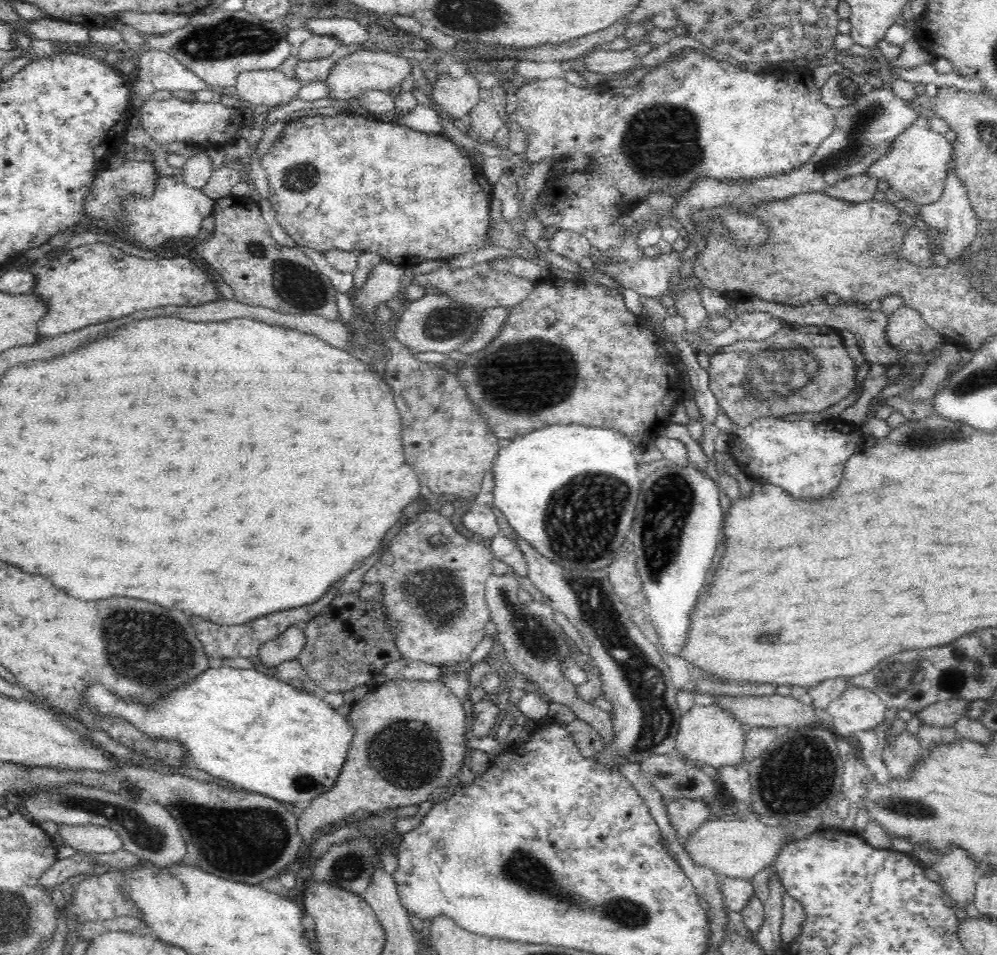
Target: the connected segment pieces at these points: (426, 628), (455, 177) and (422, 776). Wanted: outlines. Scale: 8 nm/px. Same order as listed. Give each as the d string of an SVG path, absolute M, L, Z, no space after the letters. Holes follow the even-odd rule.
M434 510L424 511L417 516L414 521L407 522L402 528L402 532L393 538L390 548L380 557L380 560L367 570L363 575L363 581L366 584L382 584L383 598L381 603L383 604L387 620L389 620L389 630L391 630L391 636L393 636L393 641L395 646L400 651L402 657L408 660L413 660L414 662L425 662L426 664L431 664L432 666L452 666L452 664L460 664L460 662L466 662L476 646L482 642L483 638L486 637L486 625L491 625L490 623L490 609L488 609L488 603L486 603L486 580L491 575L492 572L492 557L493 553L491 548L486 546L481 541L478 540L467 540L466 536L461 535L456 531L455 519L446 518ZM436 534L441 534L446 536L450 542L448 546L435 546L432 544L430 538L436 536Z
M349 113L329 114L328 116L303 116L289 122L286 128L277 136L274 146L262 156L262 167L268 173L272 208L275 210L278 223L293 238L295 243L306 248L312 248L322 253L326 250L346 250L348 252L375 252L384 261L403 268L411 268L426 260L451 259L455 254L466 254L480 250L488 237L490 228L490 202L493 198L493 186L484 176L479 161L460 153L460 147L444 134L425 133L400 126L395 122L383 122L364 116Z
M398 680L386 681L380 686L372 687L358 702L354 702L351 705L351 711L347 716L347 720L351 722L352 726L355 726L355 733L352 737L352 744L348 749L348 758L346 758L346 764L342 766L342 772L334 784L334 788L330 792L324 792L320 796L317 796L311 804L304 810L299 811L298 815L298 832L303 836L303 840L312 839L312 834L323 826L328 826L331 823L343 822L344 819L354 814L358 810L365 810L368 812L386 812L386 810L394 810L398 807L411 806L412 804L420 805L422 802L429 800L430 795L434 790L447 786L450 782L456 780L457 774L464 766L465 760L469 756L467 747L467 741L464 737L466 732L466 712L462 708L462 701L448 688L445 684L442 684L440 680Z

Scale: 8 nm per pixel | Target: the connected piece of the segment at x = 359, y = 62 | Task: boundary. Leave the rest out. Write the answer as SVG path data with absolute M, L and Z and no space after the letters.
M373 47L362 49L337 61L326 80L330 97L336 100L348 100L360 96L366 90L387 91L400 85L402 80L412 73L412 66L407 58L392 55L387 51L375 50Z

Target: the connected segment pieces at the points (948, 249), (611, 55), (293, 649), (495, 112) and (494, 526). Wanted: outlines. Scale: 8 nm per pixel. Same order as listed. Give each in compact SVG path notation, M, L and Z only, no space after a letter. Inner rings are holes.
M952 159L949 162L949 171L945 180L945 187L938 202L925 204L919 207L921 218L932 229L937 229L941 234L941 252L952 261L961 261L961 258L967 253L967 248L976 238L976 226L979 224L976 211L968 200L968 191L964 187L962 180L956 175L956 161Z
M631 49L608 51L591 51L588 56L582 56L586 70L605 75L607 77L614 73L624 73L634 69L639 59ZM584 57L584 58L583 58Z
M292 625L278 638L268 640L260 648L257 660L267 668L275 669L286 660L297 659L305 644L306 635L304 634L303 625Z
M500 84L479 90L478 104L470 109L470 133L481 142L490 143L500 127L506 125L512 114L506 108L506 92Z
M488 471L484 480L484 486L481 487L480 492L475 497L474 504L471 504L465 510L460 510L458 514L458 518L464 525L464 528L467 528L474 534L480 534L483 538L490 539L500 533L494 510L492 510L493 486L494 477L492 477L491 471Z

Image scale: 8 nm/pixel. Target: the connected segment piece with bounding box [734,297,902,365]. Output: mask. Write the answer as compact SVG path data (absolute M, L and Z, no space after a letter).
M821 297L801 306L790 306L754 298L754 300L743 304L734 301L734 307L736 307L737 316L740 316L742 310L744 312L768 312L784 321L785 324L800 324L802 326L826 325L836 329L838 332L848 330L854 334L857 346L860 347L866 362L870 364L889 365L895 363L902 353L897 348L888 345L888 341L886 341L887 315L882 313L881 310L870 311L860 304L840 303L829 306L826 299Z

